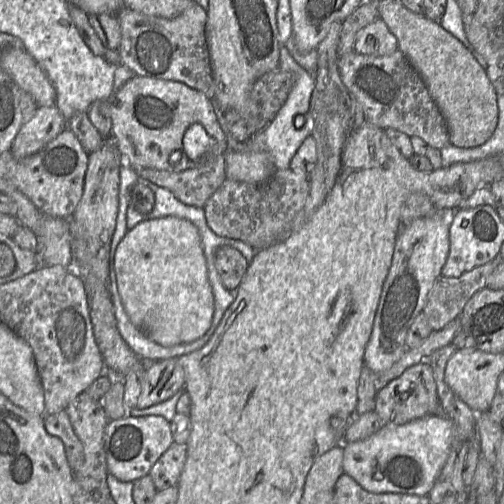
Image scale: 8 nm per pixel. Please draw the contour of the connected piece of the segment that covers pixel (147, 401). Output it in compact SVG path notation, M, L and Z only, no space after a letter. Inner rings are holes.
M177 358L154 361L147 366L136 407L145 409L163 402L184 386L185 372Z

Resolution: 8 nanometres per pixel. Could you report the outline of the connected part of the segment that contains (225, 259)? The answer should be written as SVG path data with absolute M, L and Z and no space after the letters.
M221 246L215 252L215 266L227 290L239 287L248 268L246 258L231 246Z

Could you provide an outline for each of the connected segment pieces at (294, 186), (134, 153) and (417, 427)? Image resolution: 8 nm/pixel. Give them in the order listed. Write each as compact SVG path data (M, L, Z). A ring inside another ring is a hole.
M291 168L277 169L264 184L253 185L225 179L222 185L206 201L203 209L210 229L218 236L241 240L254 250L265 249L277 243L281 233L303 208L309 194L309 176L294 172Z
M135 75L110 99L112 142L124 161L135 170L151 168L181 172L197 168L208 160L227 152L226 136L221 129L211 100L202 92L184 83ZM193 124L203 126L211 139L211 147L197 160L191 160L183 150L186 130Z
M432 414L405 424L382 425L376 433L364 440L342 444L344 473L370 493L428 495L449 456L453 432L454 423L445 415Z

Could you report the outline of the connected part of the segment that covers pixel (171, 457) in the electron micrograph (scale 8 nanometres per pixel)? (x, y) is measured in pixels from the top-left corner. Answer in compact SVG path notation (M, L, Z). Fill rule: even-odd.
M173 444L152 466L149 476L158 490L176 486L185 465L187 444Z

